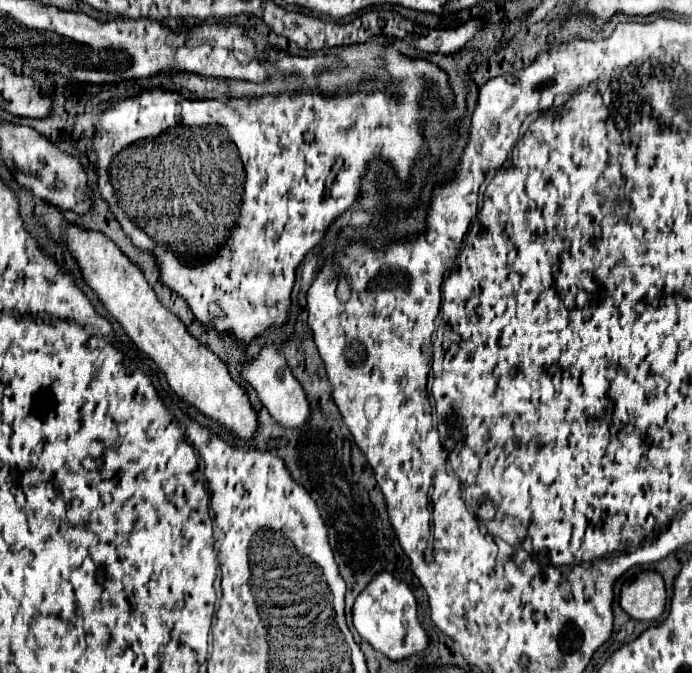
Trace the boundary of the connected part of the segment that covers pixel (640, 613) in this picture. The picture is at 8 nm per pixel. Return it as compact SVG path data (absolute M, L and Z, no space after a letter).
M643 571L633 581L623 583L619 605L635 621L655 621L665 609L665 597L661 575Z

